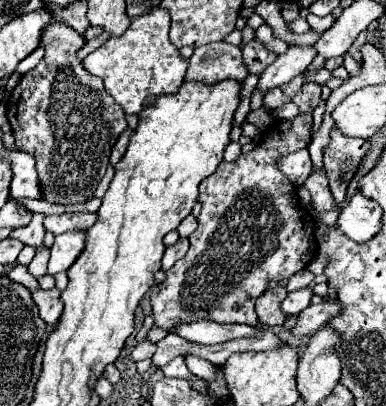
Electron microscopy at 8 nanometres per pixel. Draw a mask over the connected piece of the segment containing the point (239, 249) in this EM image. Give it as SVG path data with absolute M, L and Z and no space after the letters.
M312 114L296 116L294 120L278 120L272 132L268 132L262 142L248 154L242 154L234 162L220 162L216 172L200 184L202 212L198 216L198 228L190 234L190 250L178 260L168 272L166 280L156 284L150 292L154 322L158 328L172 332L180 322L212 320L218 324L250 324L256 326L256 298L266 290L270 280L288 280L298 270L306 268L316 254L316 238L308 234L310 216L298 206L296 196L292 198L292 188L286 190L288 178L276 166L276 160L284 154L306 148L310 142Z

